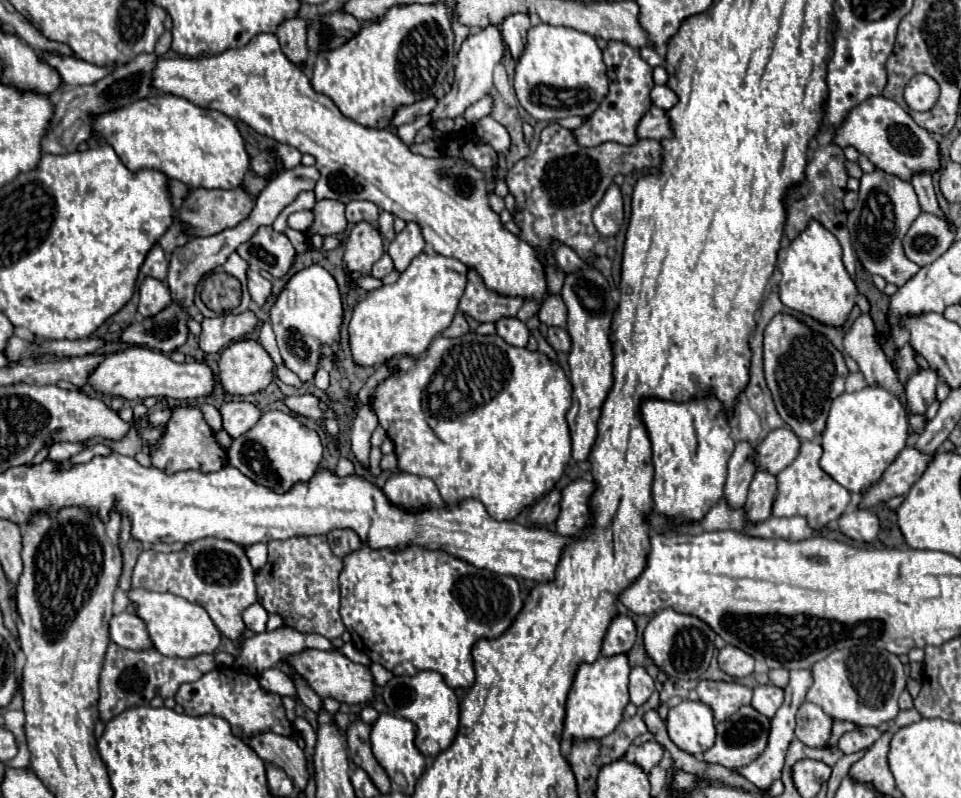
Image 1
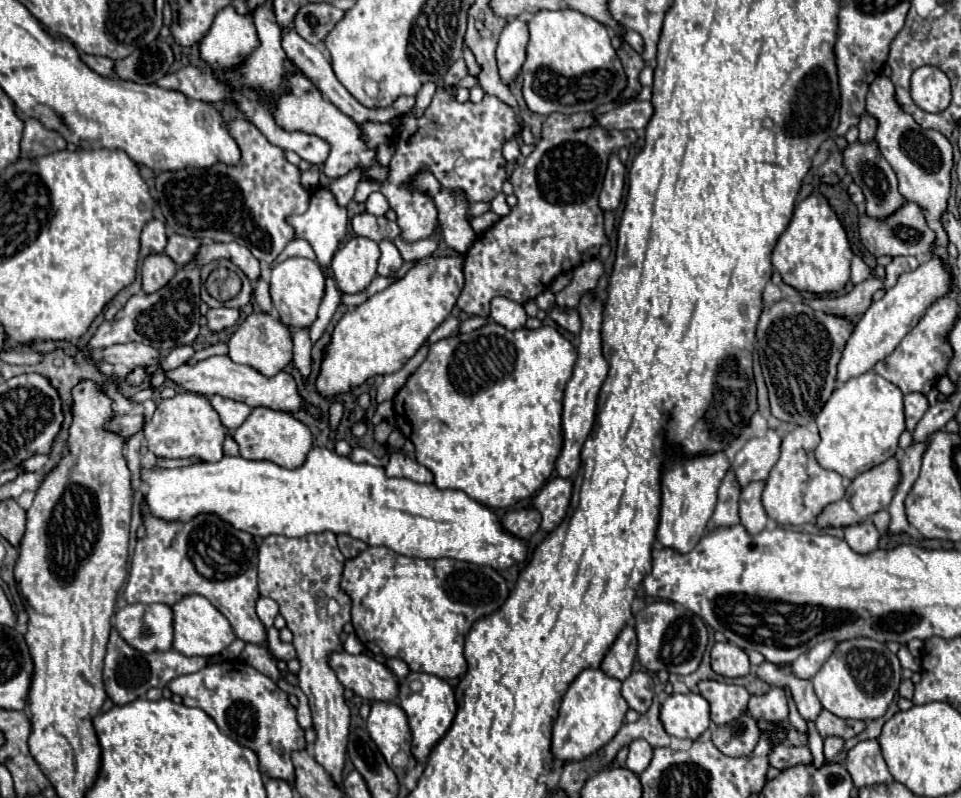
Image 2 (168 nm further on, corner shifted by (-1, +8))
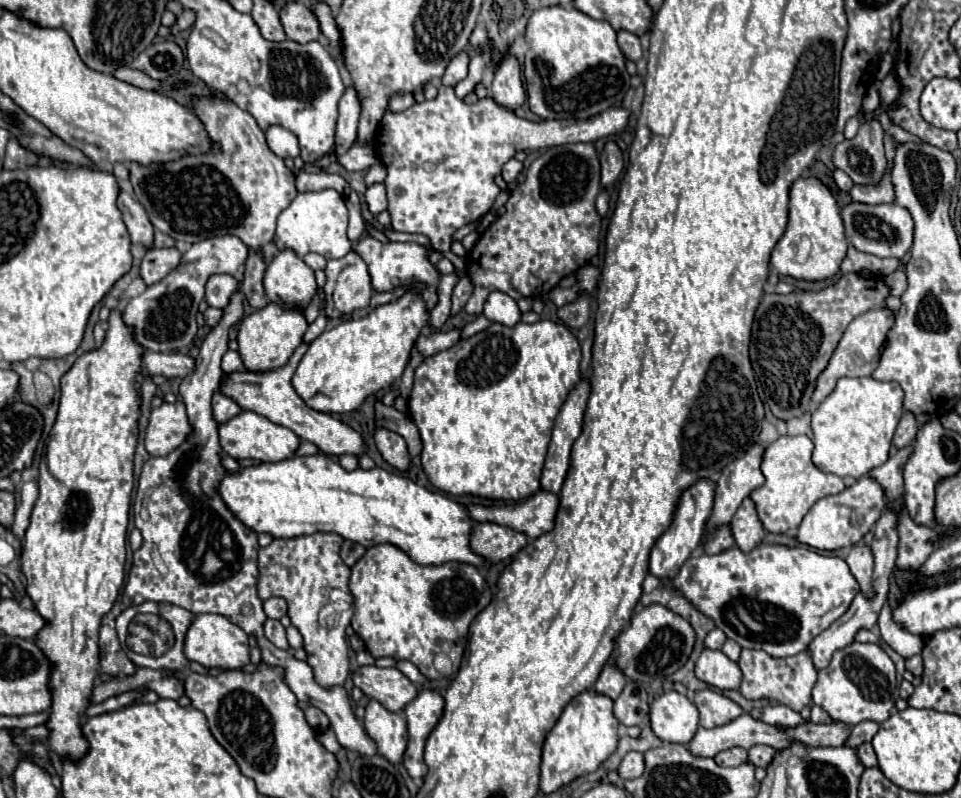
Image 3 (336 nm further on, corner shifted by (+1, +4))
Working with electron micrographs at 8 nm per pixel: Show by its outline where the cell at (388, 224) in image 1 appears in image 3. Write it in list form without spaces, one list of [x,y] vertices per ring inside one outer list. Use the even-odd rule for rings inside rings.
[[[375,183],[375,185],[367,187],[365,203],[367,203],[367,207],[373,215],[379,215],[381,211],[387,209],[387,195],[385,195],[385,189],[383,189],[383,183]]]

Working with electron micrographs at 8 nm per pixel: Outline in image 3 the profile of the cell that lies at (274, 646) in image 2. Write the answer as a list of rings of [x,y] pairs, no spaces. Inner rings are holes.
[[[267,619],[265,621],[265,637],[279,649],[289,649],[289,643],[287,643],[287,637],[285,637],[285,627],[279,623],[279,621],[271,621]]]

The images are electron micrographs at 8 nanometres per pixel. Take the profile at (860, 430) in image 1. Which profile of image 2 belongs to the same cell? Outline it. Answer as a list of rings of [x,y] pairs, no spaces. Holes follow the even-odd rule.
[[[867,371],[839,385],[815,421],[821,435],[821,443],[815,449],[819,465],[855,479],[859,473],[869,471],[897,453],[899,435],[905,431],[903,393],[891,381]]]

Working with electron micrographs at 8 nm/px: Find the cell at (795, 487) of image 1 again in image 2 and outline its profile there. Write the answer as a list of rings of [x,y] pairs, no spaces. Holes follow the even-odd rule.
[[[797,427],[789,431],[781,441],[781,457],[771,469],[765,489],[763,489],[763,507],[767,517],[779,525],[805,525],[815,523],[815,517],[823,511],[825,505],[839,501],[845,495],[843,477],[835,471],[823,469],[815,459],[815,447],[819,445],[819,435],[811,433],[807,427]]]

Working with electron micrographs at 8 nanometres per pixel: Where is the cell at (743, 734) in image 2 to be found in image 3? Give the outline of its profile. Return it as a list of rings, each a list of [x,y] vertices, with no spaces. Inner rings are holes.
[[[739,747],[725,749],[723,753],[715,755],[715,761],[719,765],[723,765],[723,767],[737,767],[737,765],[741,765],[741,763],[747,761],[747,749],[739,749]]]

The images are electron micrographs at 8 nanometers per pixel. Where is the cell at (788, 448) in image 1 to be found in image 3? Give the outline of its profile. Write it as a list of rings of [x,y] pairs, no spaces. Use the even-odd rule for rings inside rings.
[[[759,443],[753,445],[741,459],[737,459],[727,471],[721,473],[715,489],[713,513],[707,523],[709,531],[721,523],[729,523],[741,501],[763,485],[765,481],[761,473],[763,451],[765,451],[763,445]]]

